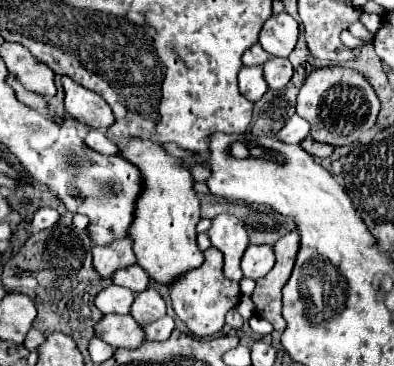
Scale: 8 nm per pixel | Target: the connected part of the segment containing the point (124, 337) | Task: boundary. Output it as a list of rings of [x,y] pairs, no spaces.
[[[103,315],[95,325],[95,335],[115,349],[133,349],[145,341],[143,327],[131,315]]]

